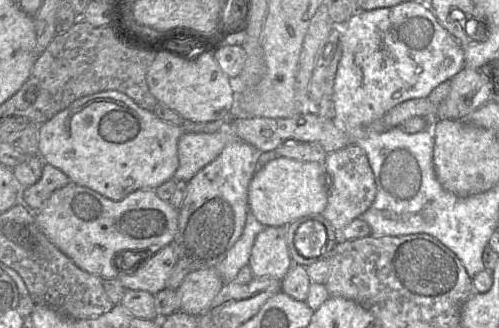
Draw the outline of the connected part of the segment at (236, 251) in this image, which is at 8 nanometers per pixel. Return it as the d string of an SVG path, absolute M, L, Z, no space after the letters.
M249 211L241 237L215 267L224 283L234 281L240 269L249 264L254 241L264 228Z

